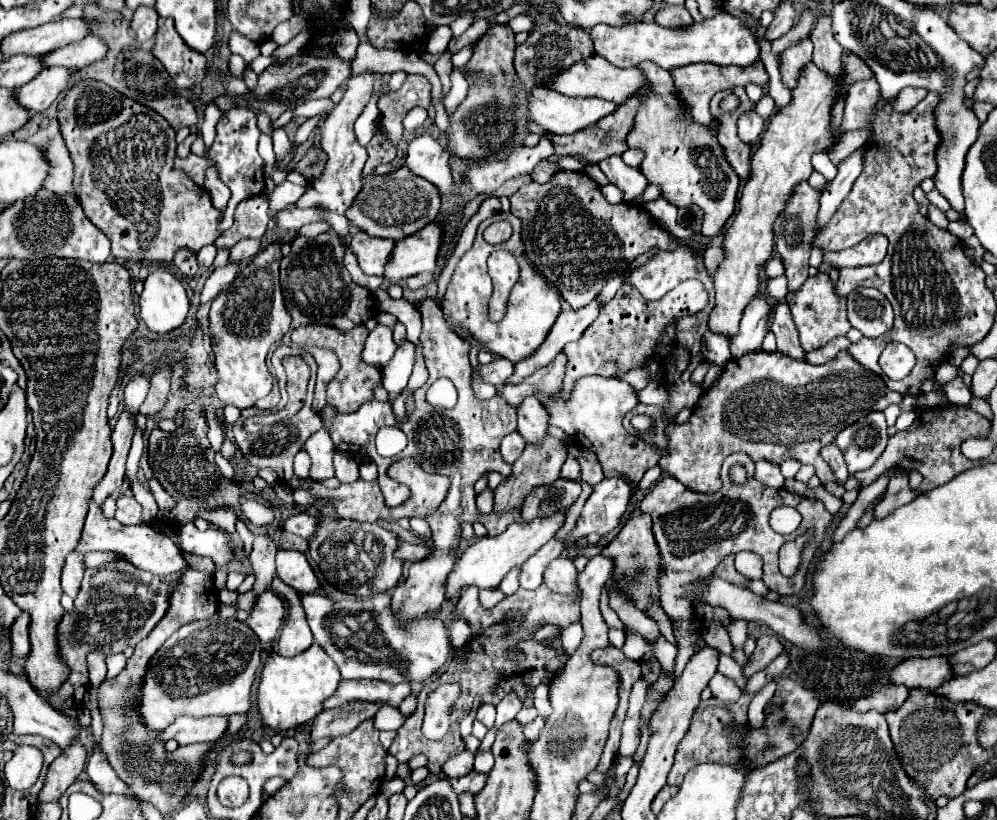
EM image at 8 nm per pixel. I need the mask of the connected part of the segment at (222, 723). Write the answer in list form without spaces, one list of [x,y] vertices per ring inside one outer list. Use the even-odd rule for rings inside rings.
[[[182,716],[174,724],[170,724],[166,730],[162,730],[158,738],[166,742],[174,736],[178,744],[194,744],[194,742],[220,740],[226,734],[226,730],[228,730],[226,716],[208,716],[208,718]]]

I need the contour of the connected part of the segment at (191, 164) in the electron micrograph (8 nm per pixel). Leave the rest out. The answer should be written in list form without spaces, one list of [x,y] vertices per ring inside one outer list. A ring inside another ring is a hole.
[[[190,154],[186,160],[180,160],[180,158],[174,160],[174,168],[184,170],[198,186],[204,184],[206,166],[210,166],[210,164],[212,164],[212,160],[206,160],[206,158],[202,158],[202,156],[194,156],[194,154]]]

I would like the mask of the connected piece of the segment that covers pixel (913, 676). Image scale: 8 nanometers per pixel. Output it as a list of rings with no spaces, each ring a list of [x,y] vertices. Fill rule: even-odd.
[[[948,656],[910,658],[892,670],[892,682],[904,684],[906,688],[936,690],[936,686],[942,686],[948,678],[954,678]]]

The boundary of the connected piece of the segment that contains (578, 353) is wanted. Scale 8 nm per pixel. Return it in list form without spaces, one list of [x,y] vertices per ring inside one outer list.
[[[690,278],[682,282],[678,288],[670,290],[664,298],[656,302],[648,302],[640,296],[632,284],[624,284],[616,296],[600,310],[600,316],[584,330],[584,334],[564,346],[564,354],[568,358],[562,398],[568,398],[576,380],[584,376],[602,376],[602,378],[618,378],[628,370],[646,366],[656,356],[656,346],[668,324],[676,322],[676,318],[684,318],[688,314],[696,314],[704,310],[708,304],[708,292],[702,282]]]

